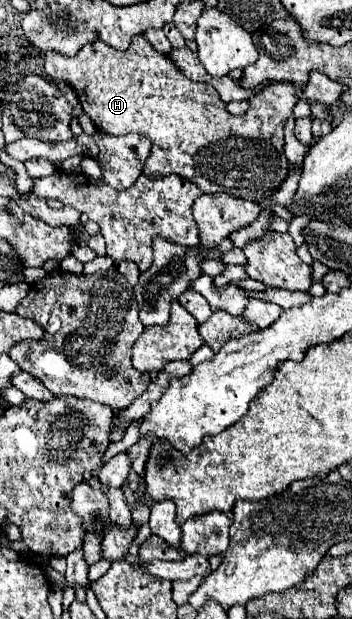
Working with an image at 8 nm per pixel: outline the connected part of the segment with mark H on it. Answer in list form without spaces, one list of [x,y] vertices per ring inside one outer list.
[[[138,34],[138,36],[132,38],[132,44],[128,46],[128,50],[116,50],[116,48],[112,48],[112,46],[106,44],[106,42],[94,42],[94,44],[86,44],[86,46],[78,52],[78,56],[74,56],[74,58],[68,58],[68,56],[50,52],[50,54],[44,56],[44,60],[46,60],[46,74],[48,74],[48,78],[52,78],[52,80],[60,80],[60,78],[62,78],[66,84],[70,84],[70,86],[76,88],[78,100],[80,100],[80,104],[82,104],[82,110],[92,118],[92,122],[98,126],[100,132],[114,134],[114,136],[118,136],[118,134],[130,134],[130,132],[132,132],[132,134],[142,134],[142,136],[150,136],[150,138],[152,138],[152,142],[154,142],[154,144],[152,144],[152,152],[150,152],[150,158],[146,160],[146,166],[144,166],[144,174],[146,174],[146,176],[168,176],[168,174],[176,174],[176,176],[182,176],[184,180],[194,182],[194,184],[196,184],[202,192],[206,192],[206,194],[216,194],[216,192],[224,192],[224,190],[226,190],[230,196],[244,198],[244,200],[252,200],[252,202],[260,202],[260,200],[264,200],[264,198],[272,198],[272,196],[278,192],[278,188],[280,188],[280,184],[284,182],[284,178],[288,176],[288,160],[286,160],[283,152],[284,126],[288,118],[292,116],[294,106],[298,104],[298,96],[294,96],[294,92],[296,92],[298,88],[296,88],[294,84],[280,82],[280,84],[270,84],[270,86],[262,88],[258,94],[254,94],[254,96],[250,98],[250,108],[248,108],[248,112],[246,112],[244,116],[232,116],[232,114],[228,114],[226,104],[220,100],[218,92],[216,92],[210,84],[188,80],[188,78],[174,66],[174,62],[170,60],[170,56],[154,50],[152,44],[150,44],[142,34]]]

